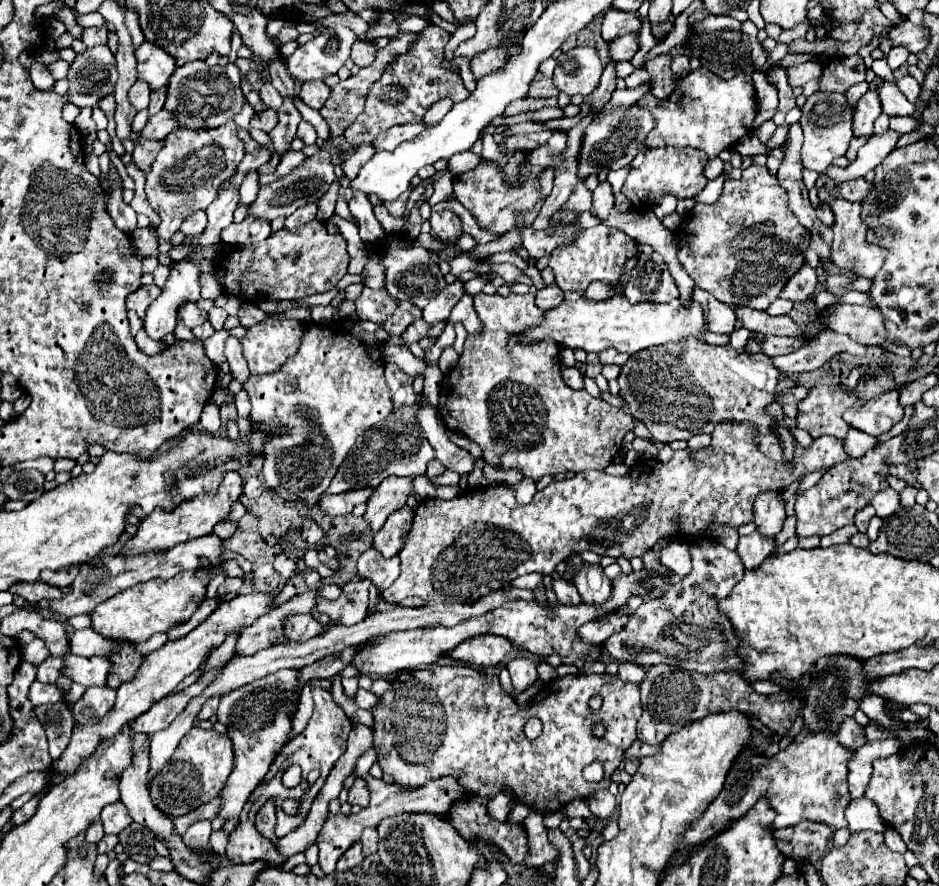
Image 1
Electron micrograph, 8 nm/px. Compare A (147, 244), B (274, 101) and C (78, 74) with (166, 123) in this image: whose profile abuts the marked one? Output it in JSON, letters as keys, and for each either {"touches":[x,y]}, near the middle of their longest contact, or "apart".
{"A":"apart","B":"apart","C":"apart"}

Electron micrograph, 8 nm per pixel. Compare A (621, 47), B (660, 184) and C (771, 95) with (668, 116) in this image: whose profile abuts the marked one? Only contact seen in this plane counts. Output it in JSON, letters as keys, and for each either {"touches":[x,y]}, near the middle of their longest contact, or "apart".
{"A":"apart","B":{"touches":[682,146]},"C":{"touches":[755,91]}}

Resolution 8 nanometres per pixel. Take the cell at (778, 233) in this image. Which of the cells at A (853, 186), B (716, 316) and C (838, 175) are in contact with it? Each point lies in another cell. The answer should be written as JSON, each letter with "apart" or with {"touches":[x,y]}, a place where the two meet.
{"A":"apart","B":{"touches":[713,296]},"C":"apart"}

